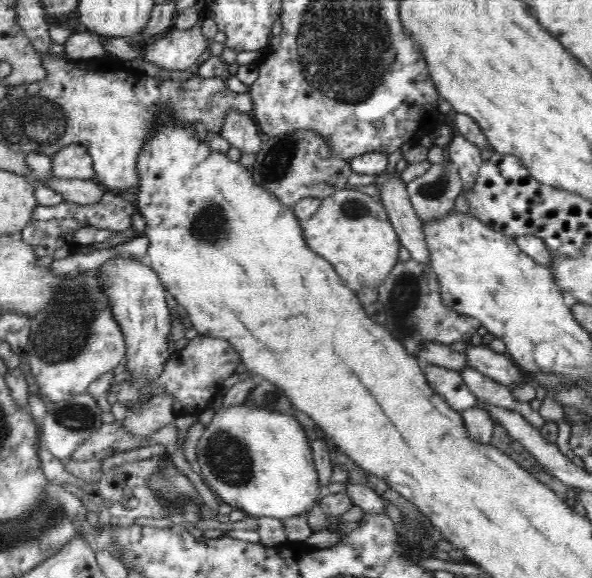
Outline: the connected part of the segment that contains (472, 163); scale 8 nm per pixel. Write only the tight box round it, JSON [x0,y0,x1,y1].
[445,133,482,191]

